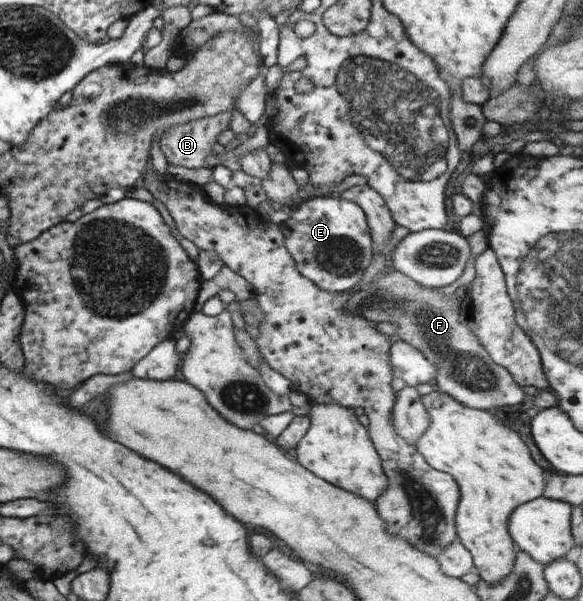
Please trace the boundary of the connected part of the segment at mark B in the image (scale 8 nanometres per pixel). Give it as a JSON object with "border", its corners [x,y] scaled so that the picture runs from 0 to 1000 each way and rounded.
{"border":[[[400,170],[400,180],[370,190],[364,195],[350,195],[346,198],[334,198],[326,205],[316,205],[312,208],[302,208],[302,211],[280,223],[273,240],[278,253],[283,256],[290,273],[302,276],[317,276],[319,280],[365,280],[350,271],[350,265],[367,256],[364,253],[367,240],[372,236],[372,226],[388,213],[395,215],[396,200],[401,190],[401,183],[407,183],[403,170]]]}

